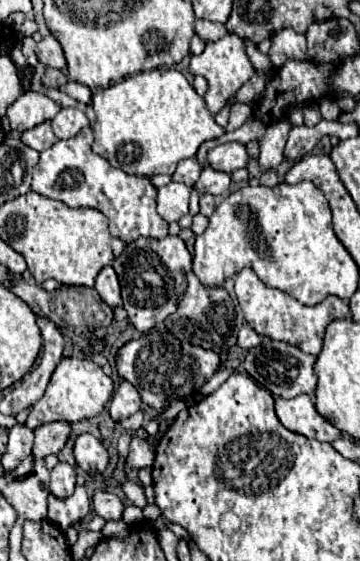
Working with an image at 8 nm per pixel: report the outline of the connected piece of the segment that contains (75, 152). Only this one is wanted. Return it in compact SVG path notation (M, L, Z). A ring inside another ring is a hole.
M81 129L75 137L57 141L53 147L41 153L37 167L33 169L31 189L43 197L63 201L69 207L93 207L109 219L109 232L125 243L137 237L163 239L167 235L167 221L155 211L157 189L149 179L127 175L121 169L111 167L105 159L91 151L93 131Z

